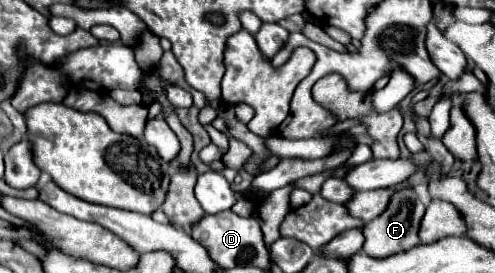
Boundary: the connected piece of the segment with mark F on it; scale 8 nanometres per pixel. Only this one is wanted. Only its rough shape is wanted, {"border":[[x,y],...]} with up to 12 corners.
{"border":[[395,187],[387,209],[365,223],[363,251],[393,255],[419,245],[425,205]]}

